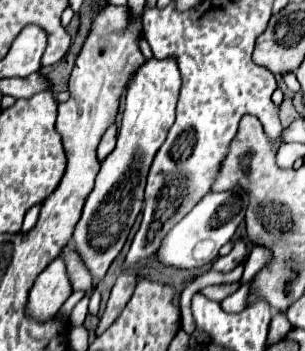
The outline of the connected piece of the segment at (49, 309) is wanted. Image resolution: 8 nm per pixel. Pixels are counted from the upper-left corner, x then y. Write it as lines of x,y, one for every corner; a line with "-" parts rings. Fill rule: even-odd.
58,256
37,276
29,294
27,310
33,318
39,320
53,318
65,304
65,300
71,296
71,292
73,288
65,260

